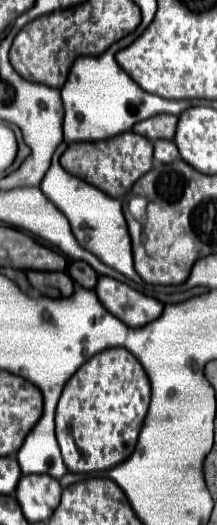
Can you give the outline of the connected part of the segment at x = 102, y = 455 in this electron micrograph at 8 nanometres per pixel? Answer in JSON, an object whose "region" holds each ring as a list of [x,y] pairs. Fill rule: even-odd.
{"region":[[[105,349],[85,361],[65,383],[57,403],[57,441],[67,469],[73,473],[91,473],[125,461],[135,449],[149,399],[149,379],[141,363],[127,349]]]}

